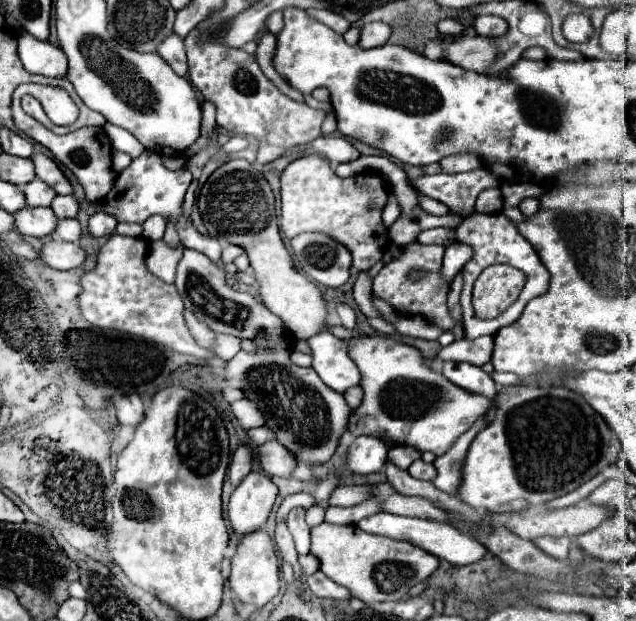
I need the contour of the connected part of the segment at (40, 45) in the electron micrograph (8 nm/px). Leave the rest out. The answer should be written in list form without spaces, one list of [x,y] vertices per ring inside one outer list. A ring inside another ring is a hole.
[[[28,32],[18,34],[18,54],[24,68],[32,74],[42,74],[48,78],[64,78],[68,70],[66,54],[60,46],[50,42],[34,40]]]

